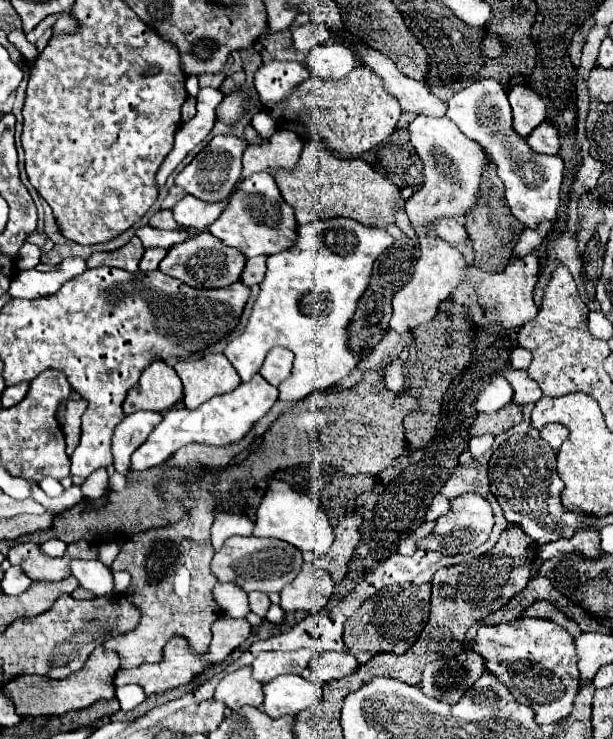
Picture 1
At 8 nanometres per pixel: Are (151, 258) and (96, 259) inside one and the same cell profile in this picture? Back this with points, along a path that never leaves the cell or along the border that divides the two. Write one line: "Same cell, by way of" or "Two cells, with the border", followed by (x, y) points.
Two cells, with the border (138, 271), (139, 262), (141, 261), (141, 258), (143, 257), (143, 254), (145, 253), (146, 249)

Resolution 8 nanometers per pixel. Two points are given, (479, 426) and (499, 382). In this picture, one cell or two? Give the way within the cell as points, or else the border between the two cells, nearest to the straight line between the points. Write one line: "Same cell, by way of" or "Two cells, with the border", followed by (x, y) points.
Two cells, with the border (478, 413), (490, 414), (491, 412), (497, 412), (497, 410), (504, 408), (507, 404), (512, 403)

